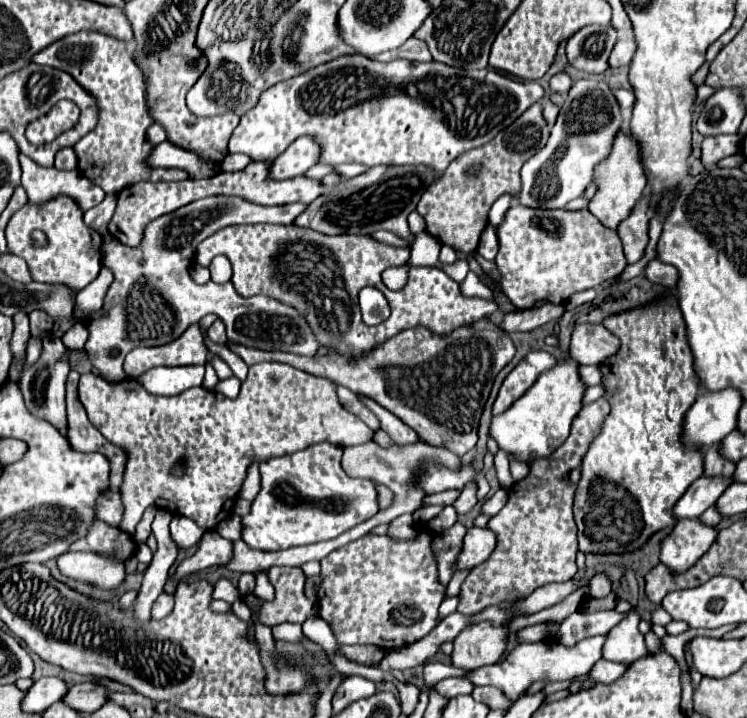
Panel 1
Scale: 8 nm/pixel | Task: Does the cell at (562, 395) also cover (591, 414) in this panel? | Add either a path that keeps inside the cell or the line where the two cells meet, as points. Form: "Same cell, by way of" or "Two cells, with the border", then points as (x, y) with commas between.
Two cells, with the border (527, 463), (537, 458), (549, 457), (567, 440), (570, 436), (573, 420), (582, 410), (584, 404)

